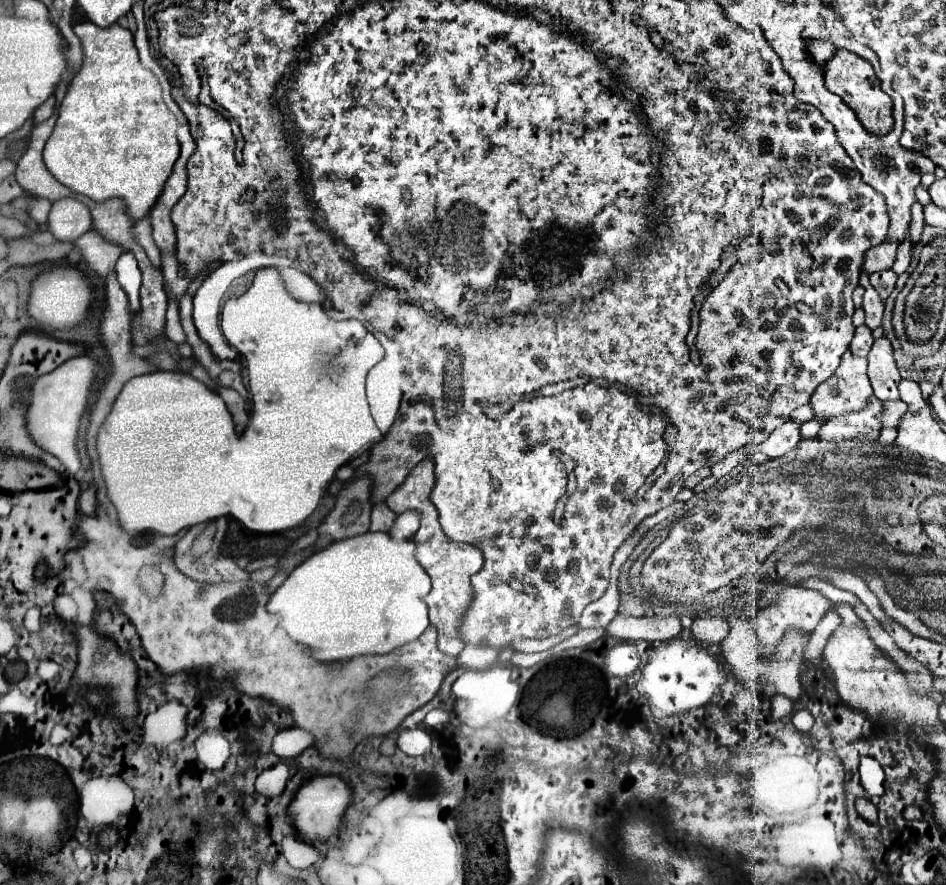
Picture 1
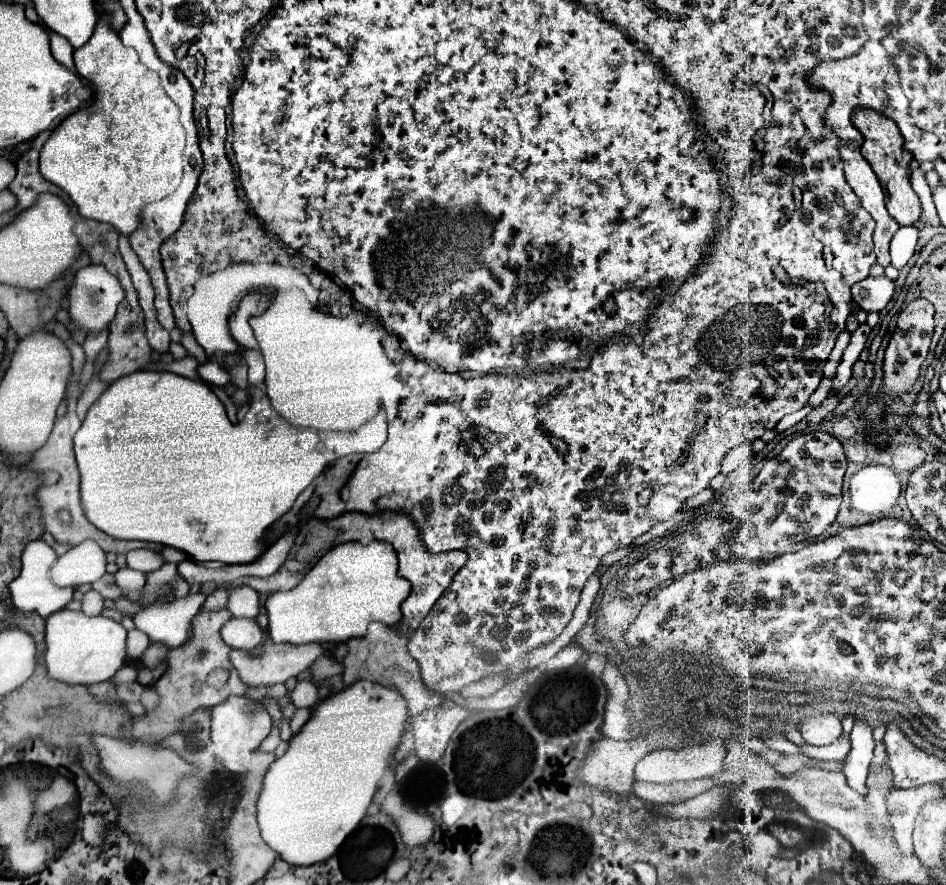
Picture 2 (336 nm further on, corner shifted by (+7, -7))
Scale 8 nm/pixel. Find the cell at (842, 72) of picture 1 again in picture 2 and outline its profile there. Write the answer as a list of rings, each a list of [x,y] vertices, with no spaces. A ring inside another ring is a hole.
[[[857,108],[851,116],[853,126],[863,134],[863,146],[861,146],[861,154],[863,158],[871,164],[873,172],[877,174],[885,194],[887,194],[887,210],[889,214],[901,224],[915,224],[919,220],[921,214],[921,206],[919,206],[919,198],[913,192],[911,184],[909,184],[909,162],[913,160],[913,156],[903,150],[903,136],[897,128],[897,124],[893,120],[889,120],[887,116],[881,116],[879,112],[873,112],[869,108]]]

